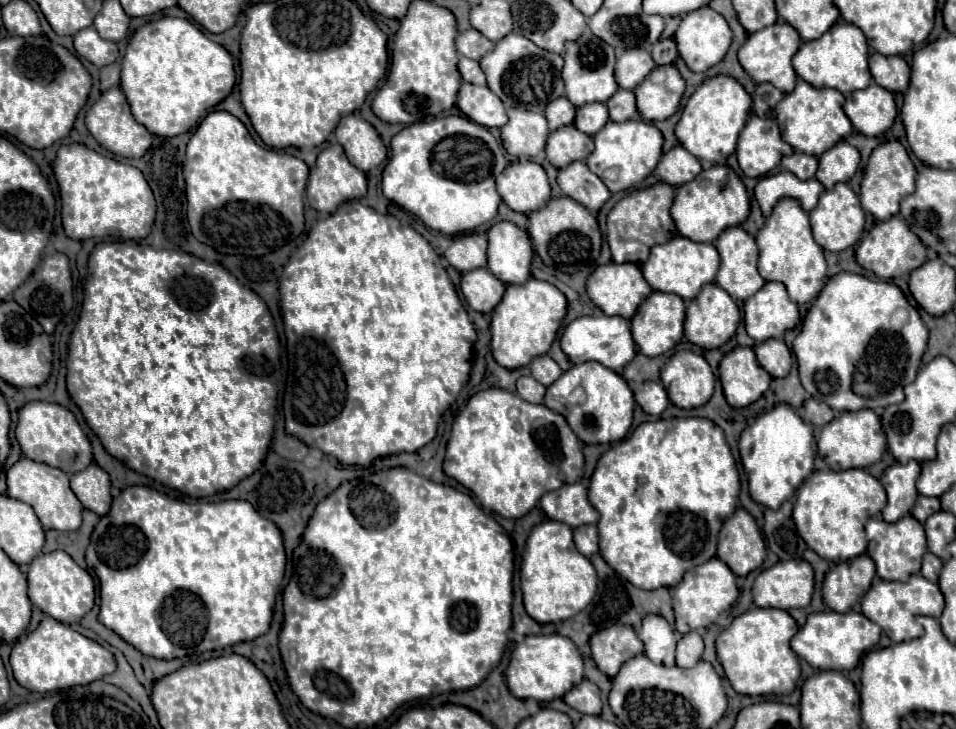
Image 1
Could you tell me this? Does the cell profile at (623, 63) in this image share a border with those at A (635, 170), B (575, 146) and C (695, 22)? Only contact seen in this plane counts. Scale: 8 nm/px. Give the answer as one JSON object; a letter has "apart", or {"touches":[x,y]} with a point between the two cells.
{"A":"apart","B":"apart","C":"apart"}

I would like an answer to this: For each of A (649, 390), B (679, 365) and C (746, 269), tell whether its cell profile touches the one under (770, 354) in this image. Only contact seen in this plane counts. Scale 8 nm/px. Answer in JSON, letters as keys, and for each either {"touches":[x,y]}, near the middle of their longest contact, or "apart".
{"A":"apart","B":"apart","C":"apart"}

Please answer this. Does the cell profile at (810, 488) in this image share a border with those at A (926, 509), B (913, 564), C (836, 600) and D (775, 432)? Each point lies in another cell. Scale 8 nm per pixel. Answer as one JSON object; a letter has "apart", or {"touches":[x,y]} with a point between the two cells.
{"A":"apart","B":{"touches":[866,534]},"C":{"touches":[849,559]},"D":{"touches":[802,482]}}

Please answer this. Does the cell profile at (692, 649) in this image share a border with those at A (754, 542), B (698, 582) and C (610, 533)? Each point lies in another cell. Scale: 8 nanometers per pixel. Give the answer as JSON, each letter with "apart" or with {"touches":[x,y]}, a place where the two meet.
{"A":"apart","B":{"touches":[689,631]},"C":"apart"}

